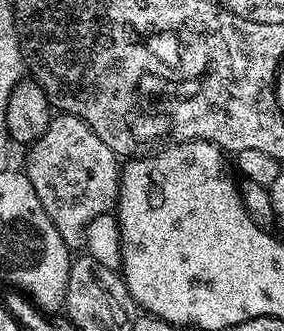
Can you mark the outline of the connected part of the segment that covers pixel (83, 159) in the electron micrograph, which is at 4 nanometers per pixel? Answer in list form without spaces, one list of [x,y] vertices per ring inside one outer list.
[[[63,113],[49,121],[47,132],[31,143],[24,154],[23,173],[31,180],[43,212],[51,216],[51,224],[55,224],[59,236],[70,248],[80,247],[85,241],[87,224],[116,207],[121,176],[119,155],[107,148],[83,120]]]

